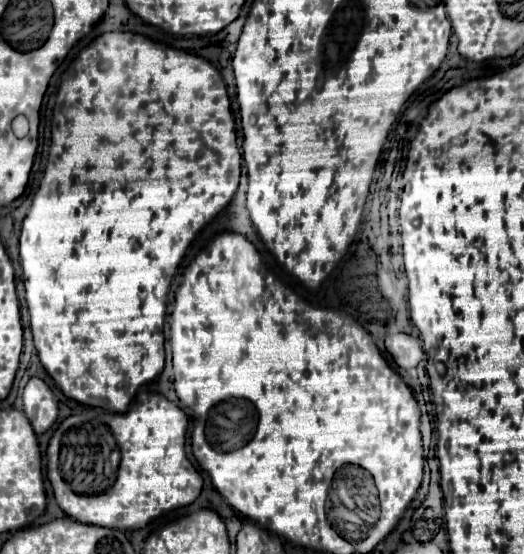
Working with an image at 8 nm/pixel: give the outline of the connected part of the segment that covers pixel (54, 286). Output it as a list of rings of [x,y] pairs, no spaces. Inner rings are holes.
[[[108,32],[98,36],[80,56],[74,60],[72,76],[66,76],[58,90],[58,106],[52,114],[52,144],[48,166],[44,178],[34,196],[30,212],[24,218],[20,234],[20,260],[24,270],[26,302],[30,310],[30,326],[34,336],[34,346],[38,350],[40,362],[62,392],[86,406],[106,408],[108,412],[126,412],[136,390],[154,380],[164,368],[164,318],[166,318],[166,296],[170,290],[172,276],[194,240],[194,236],[232,200],[238,190],[241,175],[242,154],[236,144],[234,118],[230,112],[230,100],[226,84],[220,72],[204,58],[174,50],[173,47],[155,42],[142,34],[132,32]],[[106,62],[108,68],[102,70],[100,64]],[[100,144],[110,144],[110,164],[106,156],[98,150]]]

